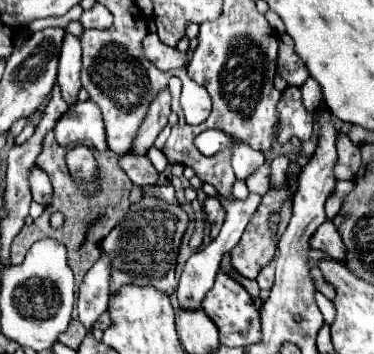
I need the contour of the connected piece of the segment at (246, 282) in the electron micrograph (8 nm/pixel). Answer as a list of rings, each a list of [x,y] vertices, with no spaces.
[[[234,273],[234,277],[236,277],[236,279],[240,279],[240,283],[246,287],[246,291],[250,291],[250,295],[252,295],[252,299],[254,299],[256,307],[260,309],[262,301],[260,301],[260,297],[258,297],[258,293],[260,293],[260,289],[258,289],[258,283],[256,283],[256,281],[250,281],[250,279],[246,279],[246,277],[238,275],[238,273]]]

